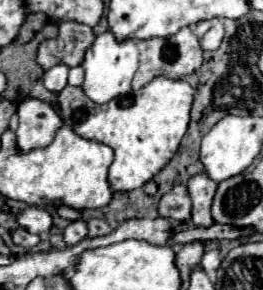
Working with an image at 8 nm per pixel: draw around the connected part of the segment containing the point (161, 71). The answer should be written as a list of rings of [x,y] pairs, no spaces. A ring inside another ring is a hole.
[[[183,28],[171,38],[151,38],[151,40],[139,40],[139,70],[133,78],[133,90],[143,88],[149,84],[155,76],[167,76],[167,78],[183,78],[187,74],[193,74],[203,64],[203,50],[199,46],[199,38],[189,30]]]

